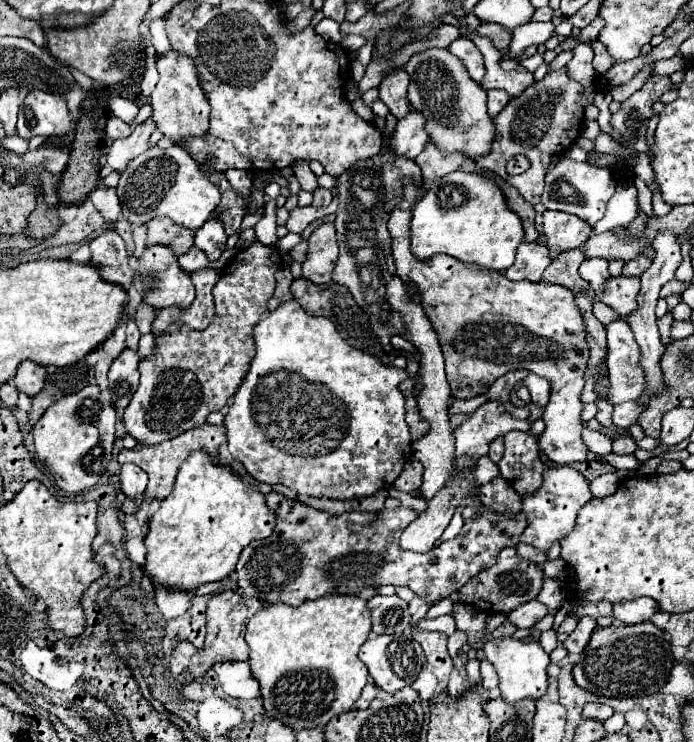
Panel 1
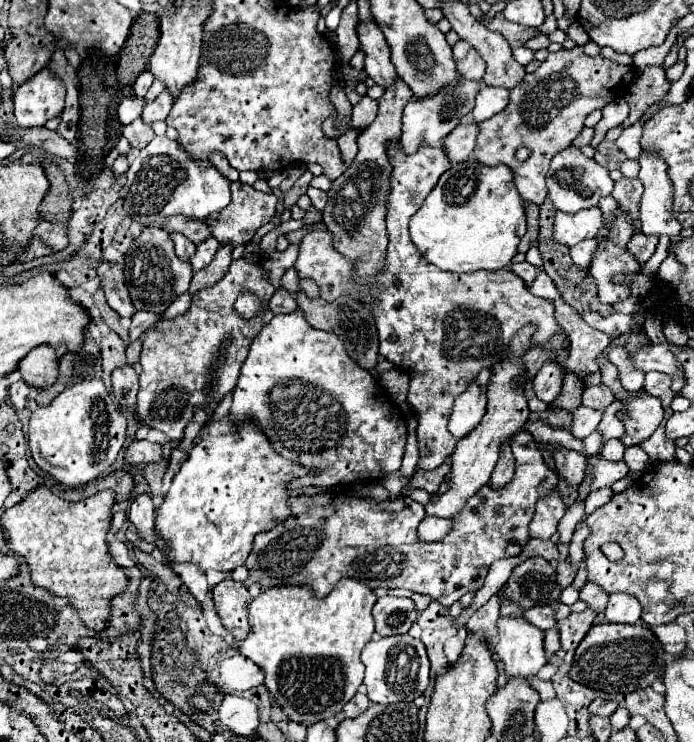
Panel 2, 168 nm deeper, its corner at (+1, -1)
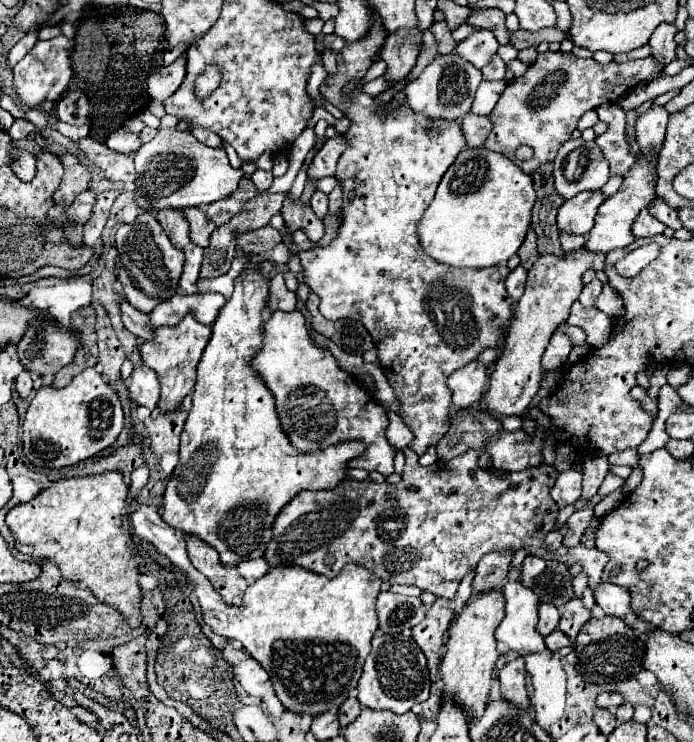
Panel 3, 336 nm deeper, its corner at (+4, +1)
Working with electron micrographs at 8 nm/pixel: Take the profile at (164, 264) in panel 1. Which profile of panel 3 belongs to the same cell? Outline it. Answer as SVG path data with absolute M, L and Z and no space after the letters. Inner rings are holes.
M142 213L132 225L122 225L116 233L116 271L122 283L124 295L138 311L150 313L156 305L168 301L178 291L178 281L184 271L184 253L172 247L168 235L160 223L150 215Z

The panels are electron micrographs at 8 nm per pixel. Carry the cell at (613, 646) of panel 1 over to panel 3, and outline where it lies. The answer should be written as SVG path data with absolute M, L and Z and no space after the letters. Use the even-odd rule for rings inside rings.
M604 617L604 619L590 619L574 641L576 651L576 671L588 683L616 683L634 677L644 667L644 651L646 643L640 639L632 627L628 627L618 617Z

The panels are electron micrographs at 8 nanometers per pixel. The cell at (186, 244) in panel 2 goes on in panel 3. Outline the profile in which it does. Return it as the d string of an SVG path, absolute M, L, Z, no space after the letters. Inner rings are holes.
M162 209L158 211L158 221L164 227L164 231L168 233L170 241L174 247L184 249L190 243L190 231L188 231L188 221L184 219L182 211L174 211L174 209Z

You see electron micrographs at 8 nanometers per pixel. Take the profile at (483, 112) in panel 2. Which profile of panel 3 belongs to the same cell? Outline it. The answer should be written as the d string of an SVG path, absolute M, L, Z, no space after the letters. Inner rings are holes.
M482 81L478 85L474 103L472 103L472 113L476 115L490 115L490 111L496 107L506 83L504 81Z

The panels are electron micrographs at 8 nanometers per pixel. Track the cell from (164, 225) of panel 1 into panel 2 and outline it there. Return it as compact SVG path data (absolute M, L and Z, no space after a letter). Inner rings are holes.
M173 215L171 221L165 225L165 231L173 233L183 233L185 237L189 237L195 245L199 245L201 241L205 241L207 237L211 237L211 231L207 227L207 223L203 219L193 219L193 217L179 217Z

